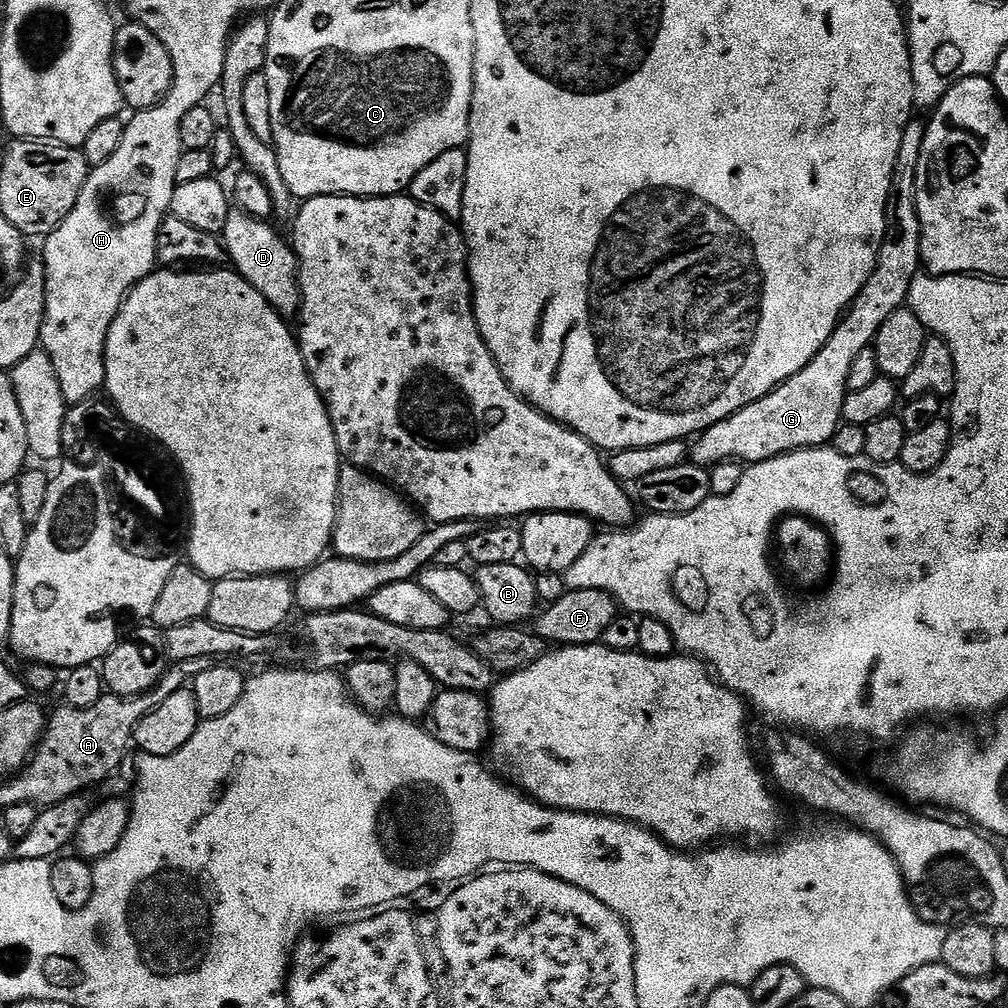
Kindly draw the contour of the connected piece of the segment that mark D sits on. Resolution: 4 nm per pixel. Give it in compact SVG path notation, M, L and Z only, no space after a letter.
M239 210L229 211L228 221L222 233L222 243L227 259L232 259L231 267L239 272L275 312L279 312L285 318L292 318L300 311L300 278L296 254L292 250L291 243L284 240L272 229L273 225L267 220L259 220L253 216L247 216Z

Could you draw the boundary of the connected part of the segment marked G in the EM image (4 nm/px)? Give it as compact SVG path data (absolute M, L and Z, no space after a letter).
M913 118L902 134L902 146L898 146L898 162L894 166L894 174L890 182L890 194L886 198L886 234L882 234L882 246L878 250L878 262L874 262L874 274L862 286L862 290L848 307L830 338L822 346L822 350L798 374L794 374L786 382L782 382L770 394L758 398L758 402L750 402L733 416L722 418L722 422L711 424L695 437L690 448L690 460L693 464L711 466L723 460L735 460L745 465L761 464L770 458L785 456L788 452L797 452L799 448L819 448L831 441L834 430L844 414L844 400L848 396L848 379L853 363L862 350L872 347L878 330L882 330L882 322L890 318L899 308L905 307L910 294L910 286L921 271L920 258L920 219L916 205L916 183L918 182L918 158L922 154L925 121Z

